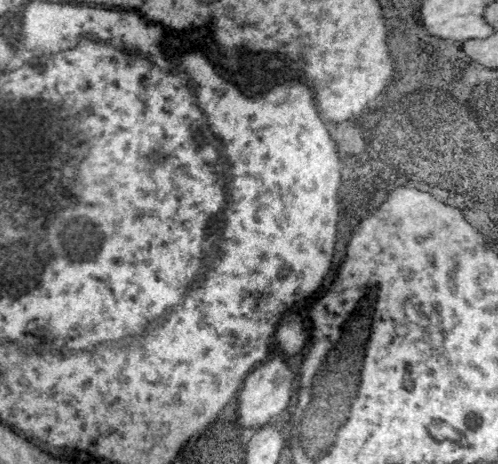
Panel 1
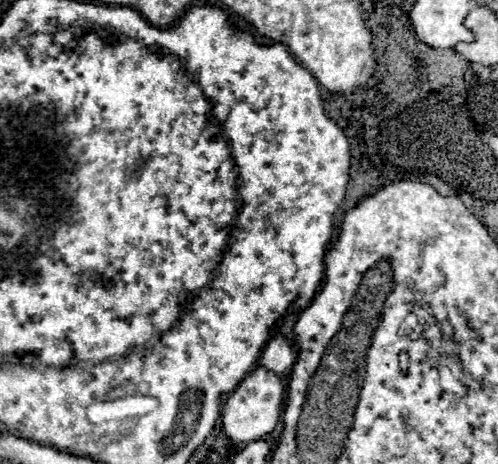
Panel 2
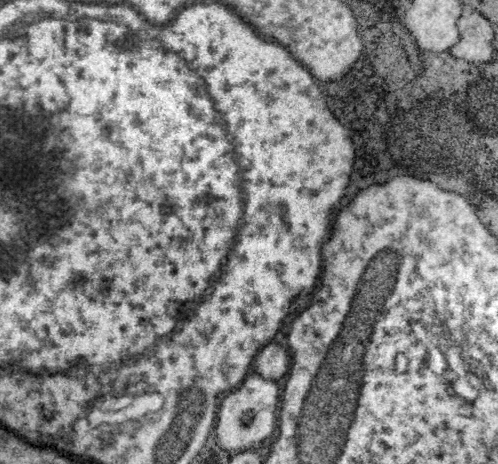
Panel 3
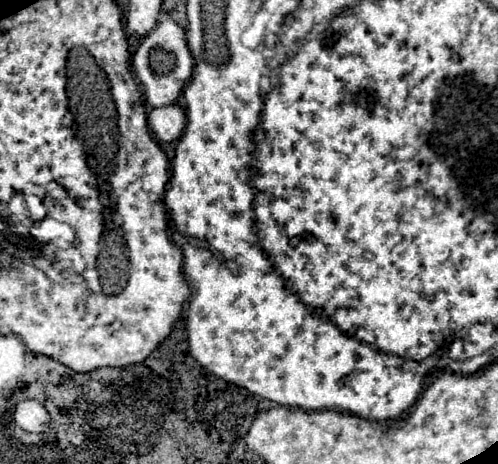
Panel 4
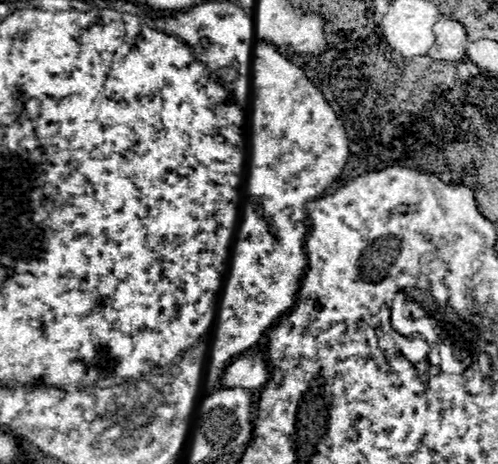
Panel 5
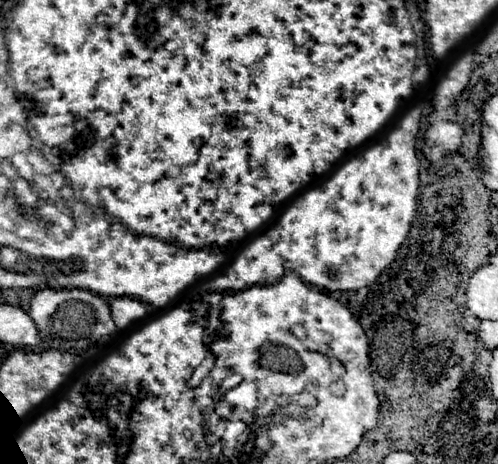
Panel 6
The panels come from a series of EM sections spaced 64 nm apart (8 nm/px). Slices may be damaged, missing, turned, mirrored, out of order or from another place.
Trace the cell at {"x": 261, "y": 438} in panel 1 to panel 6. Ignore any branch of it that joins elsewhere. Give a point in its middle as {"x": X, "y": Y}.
{"x": 6, "y": 324}

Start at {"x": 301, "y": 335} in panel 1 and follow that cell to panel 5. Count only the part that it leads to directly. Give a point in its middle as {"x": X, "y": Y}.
{"x": 248, "y": 372}

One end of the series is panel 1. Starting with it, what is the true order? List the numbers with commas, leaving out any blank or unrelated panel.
1, 2, 3, 4, 5, 6

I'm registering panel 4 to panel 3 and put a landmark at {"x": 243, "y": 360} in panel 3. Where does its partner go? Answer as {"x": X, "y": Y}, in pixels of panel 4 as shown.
{"x": 192, "y": 117}

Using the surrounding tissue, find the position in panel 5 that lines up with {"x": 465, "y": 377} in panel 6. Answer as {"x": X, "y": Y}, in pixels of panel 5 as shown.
{"x": 470, "y": 94}

